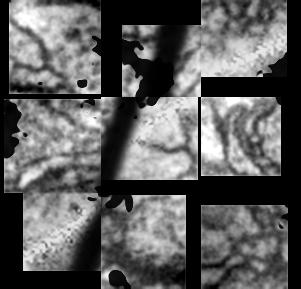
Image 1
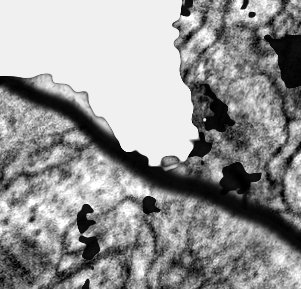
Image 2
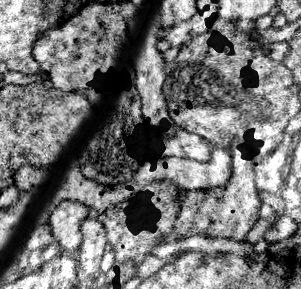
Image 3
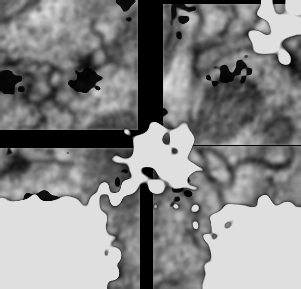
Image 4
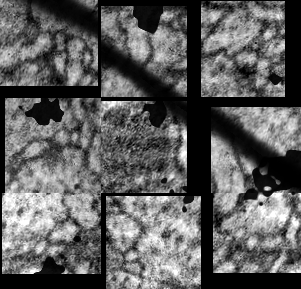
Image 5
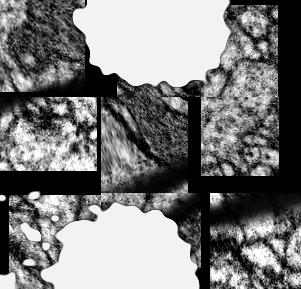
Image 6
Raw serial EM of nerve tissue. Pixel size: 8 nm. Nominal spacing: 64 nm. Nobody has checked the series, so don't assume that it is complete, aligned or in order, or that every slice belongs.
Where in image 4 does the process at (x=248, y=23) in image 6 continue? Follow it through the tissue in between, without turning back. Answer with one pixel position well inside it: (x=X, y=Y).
(x=246, y=11)

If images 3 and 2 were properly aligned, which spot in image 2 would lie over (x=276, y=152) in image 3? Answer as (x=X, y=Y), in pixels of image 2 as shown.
(x=265, y=182)

